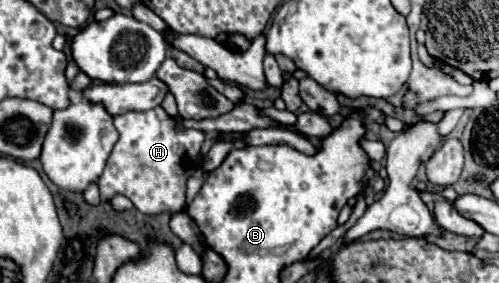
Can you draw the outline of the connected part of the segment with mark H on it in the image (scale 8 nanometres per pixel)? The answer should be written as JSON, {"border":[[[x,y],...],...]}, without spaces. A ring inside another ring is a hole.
{"border":[[[161,106],[151,110],[129,110],[113,118],[119,140],[107,160],[105,172],[97,186],[101,200],[111,200],[115,194],[127,196],[133,206],[147,216],[163,212],[181,212],[185,208],[185,184],[189,170],[195,170],[195,156],[201,152],[205,132],[195,128],[179,128],[177,120],[169,118]]]}

